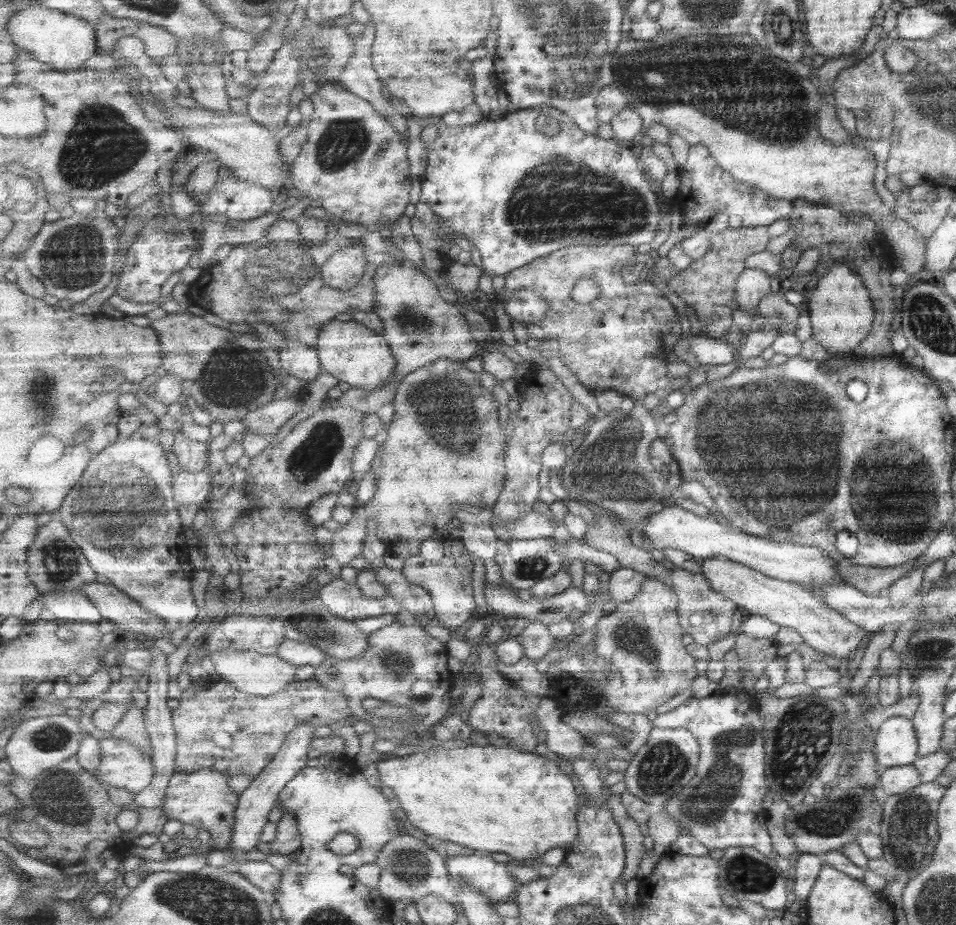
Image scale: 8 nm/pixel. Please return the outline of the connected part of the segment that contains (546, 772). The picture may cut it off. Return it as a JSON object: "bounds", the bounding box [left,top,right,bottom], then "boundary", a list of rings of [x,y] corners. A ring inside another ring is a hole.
{"bounds":[377,740,579,864],"boundary":[[[491,740],[471,744],[457,750],[429,750],[403,758],[385,758],[377,766],[379,780],[397,798],[399,814],[435,840],[461,844],[475,852],[503,852],[515,864],[539,864],[541,858],[553,848],[573,846],[577,836],[577,810],[579,794],[573,776],[565,774],[555,760],[545,756],[527,754],[515,748],[495,748]]]}

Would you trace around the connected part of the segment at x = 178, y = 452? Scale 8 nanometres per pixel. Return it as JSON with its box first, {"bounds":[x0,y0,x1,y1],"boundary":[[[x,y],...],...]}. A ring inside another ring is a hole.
{"bounds":[173,430,211,476],"boundary":[[[181,430],[175,432],[175,444],[173,444],[173,456],[177,456],[181,470],[203,476],[207,474],[207,466],[211,462],[211,450],[205,442],[189,440]]]}

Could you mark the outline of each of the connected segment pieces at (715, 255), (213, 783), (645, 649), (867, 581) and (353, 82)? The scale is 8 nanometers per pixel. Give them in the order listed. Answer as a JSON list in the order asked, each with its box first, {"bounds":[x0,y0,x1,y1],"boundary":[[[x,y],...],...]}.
[{"bounds":[667,228,769,340],"boundary":[[[727,228],[719,234],[711,234],[711,250],[703,260],[693,262],[685,272],[679,272],[671,280],[667,280],[669,288],[677,292],[677,296],[697,312],[699,322],[703,324],[703,332],[713,340],[723,340],[727,326],[731,324],[731,316],[727,310],[739,310],[739,300],[733,302],[735,284],[745,270],[745,260],[755,252],[765,252],[769,244],[767,228]]]},{"bounds":[163,768,239,850],"boundary":[[[205,768],[197,770],[191,774],[175,774],[171,778],[163,810],[171,820],[179,820],[183,826],[193,824],[197,826],[205,840],[215,840],[215,846],[219,850],[227,850],[233,842],[233,832],[235,832],[235,820],[237,820],[237,806],[239,806],[239,794],[229,788],[229,778],[215,770],[215,768]]]},{"bounds":[595,578,697,716],"boundary":[[[655,578],[645,582],[635,600],[623,602],[597,624],[595,652],[609,664],[603,694],[613,712],[649,716],[673,696],[691,690],[697,670],[695,658],[683,646],[683,636],[685,628],[679,616],[679,594]]]},{"bounds":[835,558,917,596],"boundary":[[[917,558],[913,562],[909,560],[895,568],[863,568],[847,562],[837,562],[835,570],[843,578],[843,584],[855,586],[867,596],[881,596],[883,590],[887,590],[895,580],[905,576],[915,564],[917,564]]]},{"bounds":[339,22,407,134],"boundary":[[[365,22],[365,32],[355,40],[355,52],[353,60],[347,64],[343,74],[339,76],[339,82],[351,90],[353,94],[369,100],[383,116],[391,120],[395,130],[401,134],[407,134],[407,118],[401,116],[393,100],[387,100],[383,96],[383,80],[379,80],[377,72],[373,70],[373,44],[377,40],[377,28],[373,22]]]}]

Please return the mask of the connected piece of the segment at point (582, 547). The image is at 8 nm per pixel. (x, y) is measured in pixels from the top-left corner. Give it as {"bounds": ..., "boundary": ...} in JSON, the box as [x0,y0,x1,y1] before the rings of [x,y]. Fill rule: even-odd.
{"bounds":[555,540,621,574],"boundary":[[[569,540],[567,544],[559,544],[555,542],[555,550],[561,554],[563,562],[575,562],[575,560],[583,560],[585,564],[595,564],[595,566],[601,566],[605,574],[615,574],[617,570],[621,570],[621,562],[615,554],[607,554],[599,548],[591,548],[587,542],[583,540]]]}

